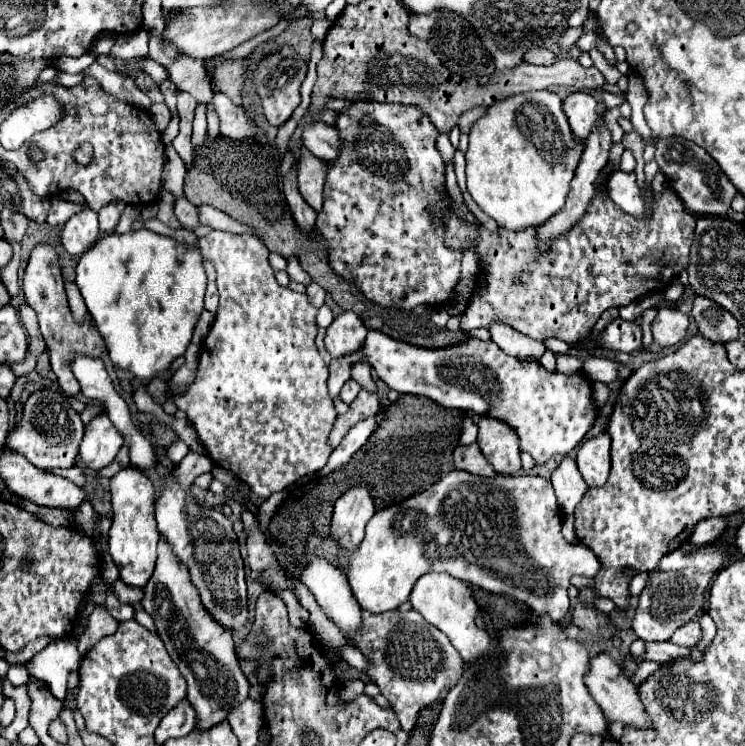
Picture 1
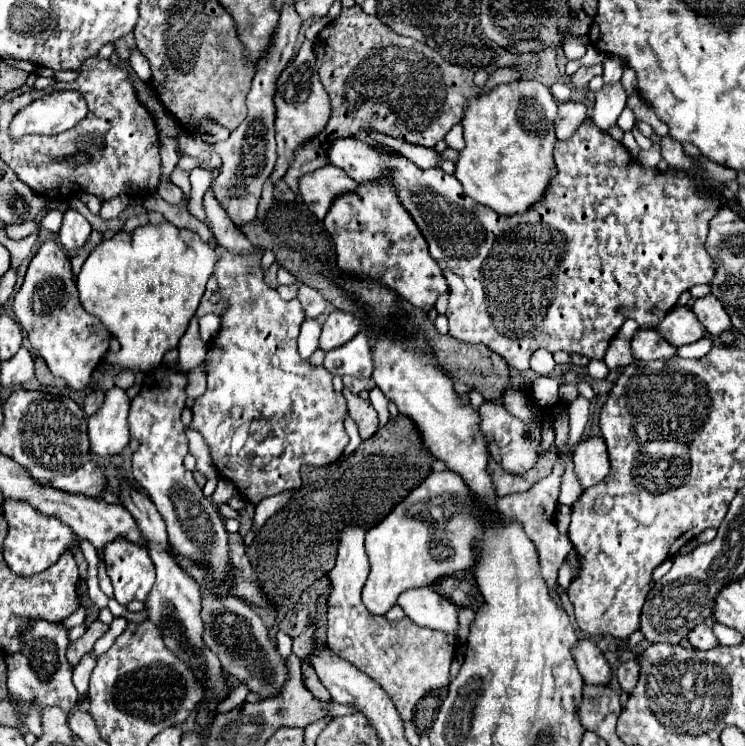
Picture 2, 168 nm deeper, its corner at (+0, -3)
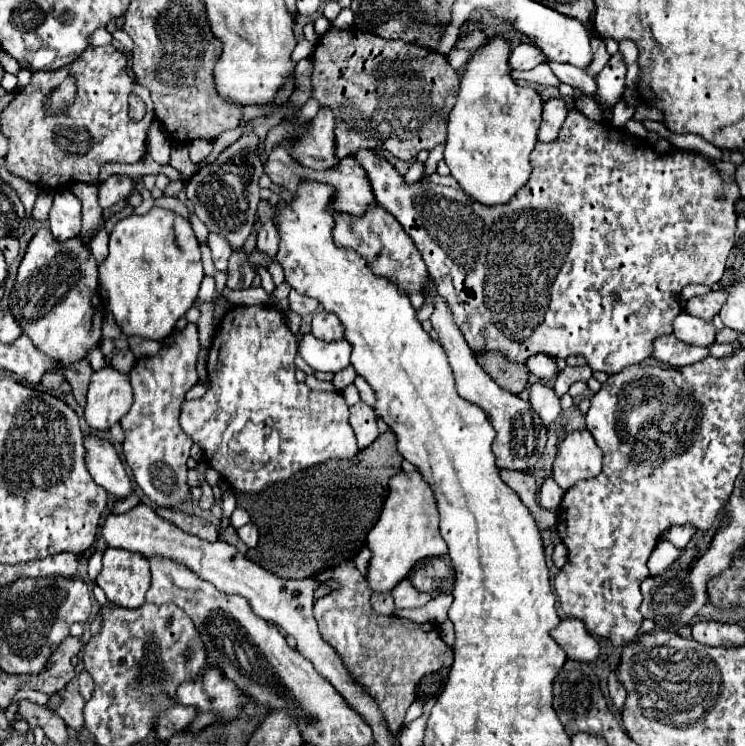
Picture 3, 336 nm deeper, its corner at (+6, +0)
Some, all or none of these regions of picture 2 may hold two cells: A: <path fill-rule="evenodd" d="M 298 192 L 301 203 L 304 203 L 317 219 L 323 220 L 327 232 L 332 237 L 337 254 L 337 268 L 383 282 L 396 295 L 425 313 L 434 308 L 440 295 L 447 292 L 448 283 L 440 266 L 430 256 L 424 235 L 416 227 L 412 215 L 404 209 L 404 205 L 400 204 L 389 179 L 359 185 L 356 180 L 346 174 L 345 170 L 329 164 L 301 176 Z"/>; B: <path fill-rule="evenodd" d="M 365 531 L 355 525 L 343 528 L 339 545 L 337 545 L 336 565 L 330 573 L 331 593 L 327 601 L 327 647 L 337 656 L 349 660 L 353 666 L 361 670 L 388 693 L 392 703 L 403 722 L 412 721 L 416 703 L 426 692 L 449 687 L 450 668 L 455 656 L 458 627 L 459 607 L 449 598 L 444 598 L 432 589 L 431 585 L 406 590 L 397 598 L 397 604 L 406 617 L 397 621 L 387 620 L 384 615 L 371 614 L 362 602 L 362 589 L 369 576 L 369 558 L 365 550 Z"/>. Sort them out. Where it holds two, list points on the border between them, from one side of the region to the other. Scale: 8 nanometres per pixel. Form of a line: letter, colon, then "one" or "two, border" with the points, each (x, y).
A: two, border (359, 185), (354, 191), (339, 195), (332, 202), (323, 219)
B: two, border (406, 617), (423, 627), (440, 630), (454, 636)

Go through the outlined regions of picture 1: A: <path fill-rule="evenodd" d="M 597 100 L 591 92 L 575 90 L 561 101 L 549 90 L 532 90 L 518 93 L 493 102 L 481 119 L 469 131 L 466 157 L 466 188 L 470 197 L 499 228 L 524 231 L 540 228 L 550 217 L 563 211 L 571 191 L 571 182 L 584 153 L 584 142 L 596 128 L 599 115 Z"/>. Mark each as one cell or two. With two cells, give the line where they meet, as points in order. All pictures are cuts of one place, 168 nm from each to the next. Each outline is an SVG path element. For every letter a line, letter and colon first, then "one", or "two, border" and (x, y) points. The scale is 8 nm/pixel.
A: two, border (563, 101), (562, 107), (568, 126), (571, 132), (583, 142)

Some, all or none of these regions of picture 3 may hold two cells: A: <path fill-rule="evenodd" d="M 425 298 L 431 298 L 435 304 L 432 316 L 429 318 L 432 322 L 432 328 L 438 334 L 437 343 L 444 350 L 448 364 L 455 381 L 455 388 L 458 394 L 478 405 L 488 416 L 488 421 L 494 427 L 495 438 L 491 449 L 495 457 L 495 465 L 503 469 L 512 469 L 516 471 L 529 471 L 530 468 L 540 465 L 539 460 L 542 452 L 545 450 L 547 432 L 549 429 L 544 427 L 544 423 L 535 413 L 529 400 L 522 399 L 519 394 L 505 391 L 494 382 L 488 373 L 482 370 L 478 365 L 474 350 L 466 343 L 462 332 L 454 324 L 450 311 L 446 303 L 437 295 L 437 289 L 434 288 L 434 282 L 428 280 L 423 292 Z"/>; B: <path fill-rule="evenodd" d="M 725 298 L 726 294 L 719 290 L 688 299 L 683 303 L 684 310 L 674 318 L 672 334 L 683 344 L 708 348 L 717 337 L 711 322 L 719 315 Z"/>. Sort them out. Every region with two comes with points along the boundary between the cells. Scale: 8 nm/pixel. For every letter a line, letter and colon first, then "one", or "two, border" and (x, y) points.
A: one
B: two, border (684, 310), (697, 317), (710, 322)

